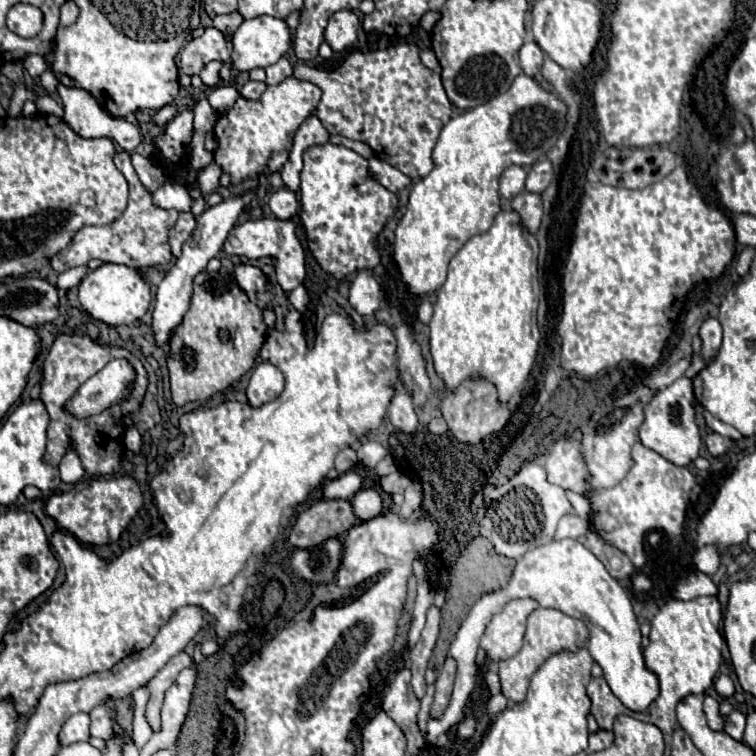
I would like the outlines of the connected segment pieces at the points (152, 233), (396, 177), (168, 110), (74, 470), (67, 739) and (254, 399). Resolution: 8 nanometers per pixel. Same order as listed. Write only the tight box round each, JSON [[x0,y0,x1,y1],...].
[[51,151,179,272],[369,158,413,190],[153,104,177,126],[59,452,85,484],[59,712,91,746],[247,362,283,406]]

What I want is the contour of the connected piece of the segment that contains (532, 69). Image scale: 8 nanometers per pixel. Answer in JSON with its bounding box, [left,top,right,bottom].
[519,40,543,76]

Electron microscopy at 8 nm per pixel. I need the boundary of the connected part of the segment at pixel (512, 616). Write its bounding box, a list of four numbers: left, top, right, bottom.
[481,600,537,662]

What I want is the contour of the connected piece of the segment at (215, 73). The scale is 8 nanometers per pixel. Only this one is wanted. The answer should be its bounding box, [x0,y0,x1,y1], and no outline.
[199,64,221,86]

